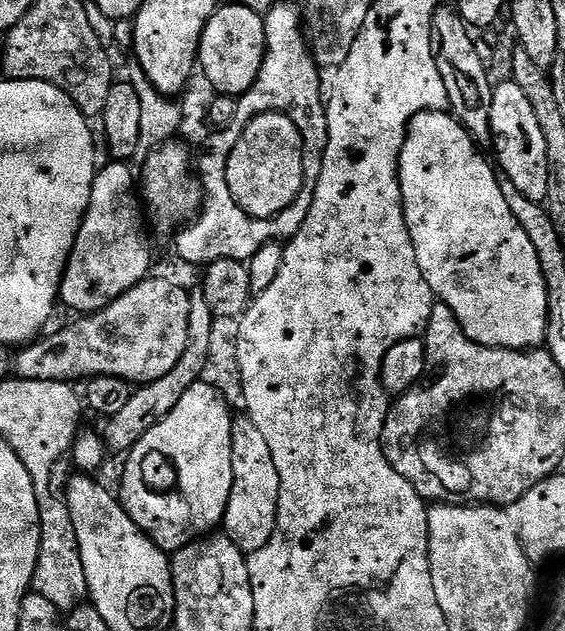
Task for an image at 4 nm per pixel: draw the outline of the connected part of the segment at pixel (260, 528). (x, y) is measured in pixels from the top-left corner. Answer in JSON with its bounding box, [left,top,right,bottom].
[223,417,280,551]

